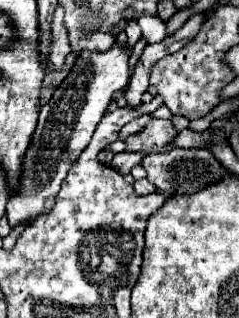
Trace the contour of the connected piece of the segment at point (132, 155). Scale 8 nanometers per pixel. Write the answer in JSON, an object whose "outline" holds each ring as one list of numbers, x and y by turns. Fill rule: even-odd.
{"outline":[[122,152,122,154,114,154,114,160,112,160,112,168,120,174,128,174,132,170,132,166,136,166,140,162,140,152]]}

